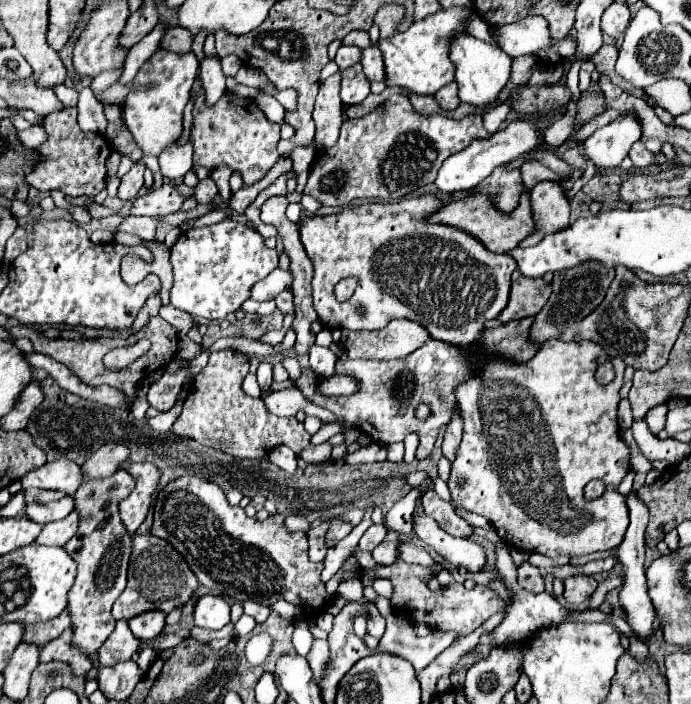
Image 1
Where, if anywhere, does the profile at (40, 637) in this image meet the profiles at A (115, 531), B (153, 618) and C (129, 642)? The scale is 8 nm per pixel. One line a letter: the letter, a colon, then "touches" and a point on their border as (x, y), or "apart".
A: touches (69, 616)
B: apart
C: apart

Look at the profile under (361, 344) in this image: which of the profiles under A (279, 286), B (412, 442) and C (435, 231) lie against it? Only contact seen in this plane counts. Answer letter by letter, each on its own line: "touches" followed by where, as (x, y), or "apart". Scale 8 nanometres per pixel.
A: apart
B: apart
C: touches (388, 323)

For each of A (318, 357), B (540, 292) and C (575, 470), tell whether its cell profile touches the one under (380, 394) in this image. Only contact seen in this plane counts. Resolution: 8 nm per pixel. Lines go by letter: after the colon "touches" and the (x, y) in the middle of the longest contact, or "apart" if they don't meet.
A: touches (335, 364)
B: touches (518, 319)
C: touches (483, 368)

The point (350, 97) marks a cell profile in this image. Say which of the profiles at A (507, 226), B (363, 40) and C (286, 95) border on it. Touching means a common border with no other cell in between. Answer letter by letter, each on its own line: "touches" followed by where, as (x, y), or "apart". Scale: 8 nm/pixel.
A: apart
B: apart
C: apart

